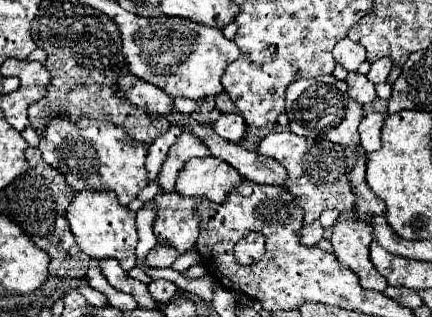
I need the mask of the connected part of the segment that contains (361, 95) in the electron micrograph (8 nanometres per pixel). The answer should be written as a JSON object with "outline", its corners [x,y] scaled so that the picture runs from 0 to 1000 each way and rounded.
{"outline":[[[829,224],[819,230],[806,230],[801,243],[801,262],[806,262],[806,293],[819,319],[829,319],[833,331],[861,319],[870,306],[870,287],[866,287],[866,262],[856,262],[856,249]]]}

